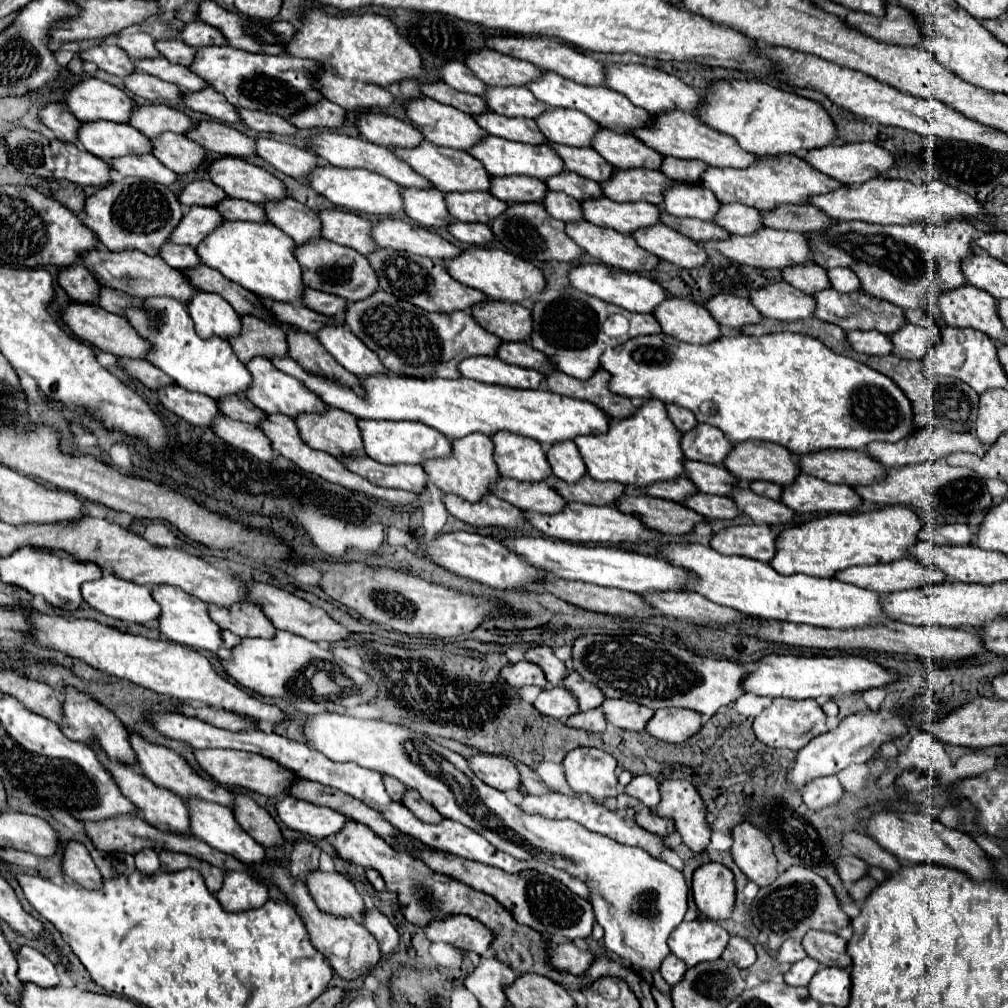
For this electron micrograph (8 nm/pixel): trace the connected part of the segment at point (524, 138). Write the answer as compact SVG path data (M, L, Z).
M494 112L478 114L472 118L482 130L486 130L492 136L500 136L500 138L524 142L524 144L544 144L546 140L544 134L536 128L536 122L528 118L508 118Z

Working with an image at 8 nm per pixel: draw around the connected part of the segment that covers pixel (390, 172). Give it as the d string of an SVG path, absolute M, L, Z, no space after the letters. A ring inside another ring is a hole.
M318 132L314 136L310 136L306 140L306 148L310 152L314 152L318 158L326 160L332 166L344 166L344 168L366 168L372 170L376 174L382 174L390 180L394 180L400 186L408 186L408 188L432 188L432 184L426 178L420 178L406 162L398 160L390 148L382 148L378 144L372 144L360 136L346 136L346 134L338 134L338 132Z

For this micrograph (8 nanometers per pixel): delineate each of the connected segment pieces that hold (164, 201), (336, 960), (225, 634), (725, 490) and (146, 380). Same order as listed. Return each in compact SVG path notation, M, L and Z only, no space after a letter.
M124 178L100 188L84 202L86 218L82 220L96 236L96 240L108 250L136 248L150 256L156 256L160 246L168 240L172 230L182 218L182 204L176 194L158 182L144 178Z
M280 864L272 866L270 874L272 874L270 882L276 882L276 886L280 886L280 890L284 890L284 894L288 894L288 900L294 904L294 910L302 918L314 948L318 948L324 954L324 958L330 962L330 966L336 970L336 974L340 978L356 980L358 976L364 974L364 970L372 970L376 966L376 962L380 958L378 942L372 938L372 934L360 922L356 922L354 918L336 918L332 914L324 914L316 906L312 896L308 894L306 884L300 882L298 878L292 878L284 866L280 866Z
M222 630L221 634L222 648L217 652L217 655L222 659L229 659L229 651L240 643L241 638L228 630Z
M684 460L684 476L698 488L698 492L728 496L738 480L724 470L724 466L712 466L706 462Z
M118 358L120 368L126 370L132 378L140 380L144 386L156 390L160 386L168 386L172 384L172 378L166 376L162 370L158 370L156 366L152 366L146 360L132 360L132 358Z

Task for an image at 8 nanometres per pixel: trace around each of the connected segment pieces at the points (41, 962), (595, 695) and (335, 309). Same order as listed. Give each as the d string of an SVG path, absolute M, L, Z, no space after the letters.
M22 946L16 952L16 960L20 966L18 976L22 978L22 982L34 982L42 988L50 988L50 986L60 984L56 966L38 950L34 950L30 946Z
M570 672L570 676L564 678L562 684L578 698L582 712L598 708L606 700L604 692L600 688L592 686L592 682L584 682L584 678L580 674L576 674L576 672Z
M310 288L304 290L302 304L312 308L318 314L324 314L324 316L340 316L342 318L342 314L346 310L346 304L338 296L318 292L318 290L310 290Z

